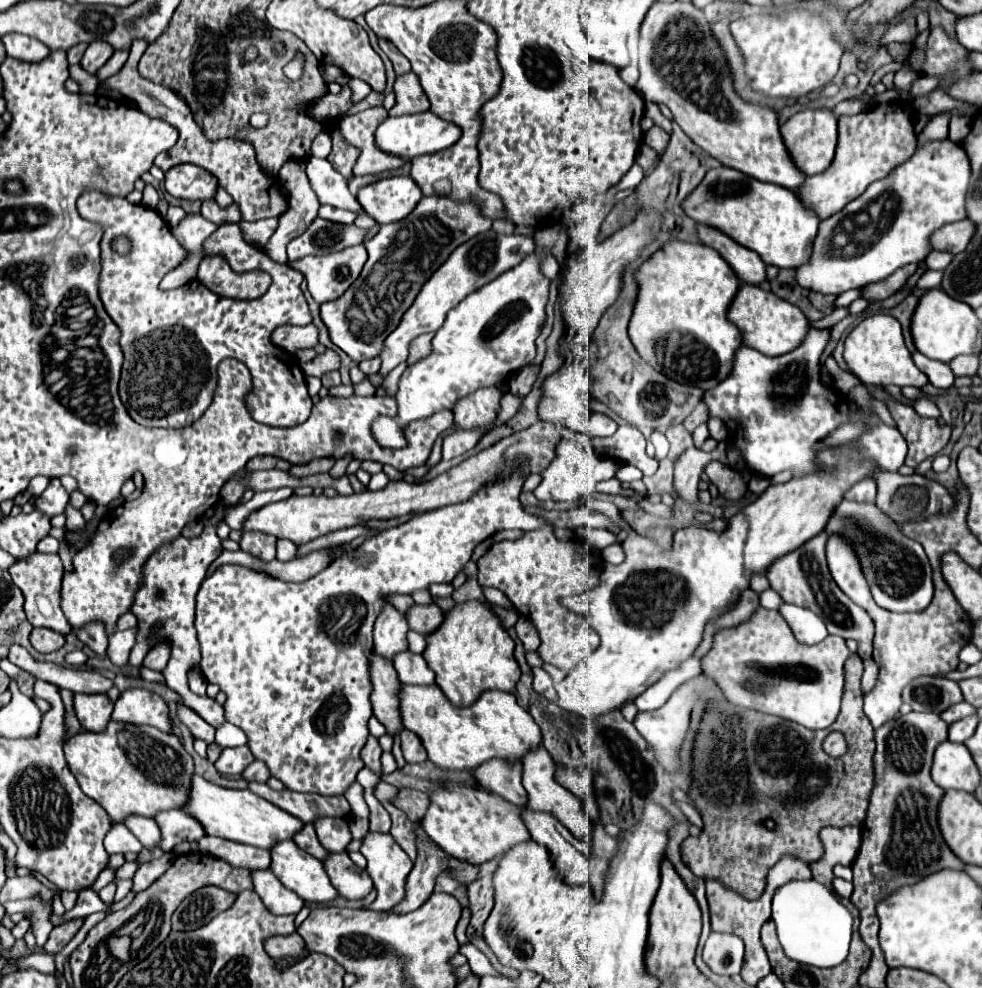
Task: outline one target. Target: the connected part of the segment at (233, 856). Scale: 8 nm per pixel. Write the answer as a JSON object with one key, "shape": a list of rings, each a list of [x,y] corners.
{"shape":[[[205,835],[197,841],[199,851],[225,859],[235,867],[249,867],[249,869],[269,869],[271,857],[269,851],[257,849],[250,845],[235,843],[220,837]]]}

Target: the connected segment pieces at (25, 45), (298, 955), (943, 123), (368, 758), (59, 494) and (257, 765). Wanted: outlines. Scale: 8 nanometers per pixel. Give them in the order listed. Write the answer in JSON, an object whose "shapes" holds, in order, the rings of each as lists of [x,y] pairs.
{"shapes":[[[[9,33],[1,41],[7,49],[7,55],[15,57],[17,61],[35,63],[35,61],[43,61],[43,57],[47,57],[51,53],[41,41],[35,41],[33,37],[19,35],[19,33]]],[[[291,933],[287,937],[269,937],[265,943],[265,951],[273,957],[273,959],[283,959],[283,957],[295,957],[297,961],[305,959],[311,951],[307,951],[305,941],[297,935]]],[[[949,113],[935,115],[935,117],[927,123],[927,127],[917,135],[917,147],[919,147],[923,141],[947,139],[947,133],[949,133],[949,119],[951,119]]],[[[369,735],[369,741],[363,747],[363,751],[361,751],[361,757],[365,761],[365,767],[369,767],[375,773],[381,773],[381,753],[383,753],[383,749],[379,747],[377,737]]],[[[51,479],[47,489],[43,491],[43,495],[35,503],[37,503],[39,511],[43,511],[47,517],[53,517],[53,515],[61,515],[63,513],[67,501],[69,501],[69,495],[63,489],[61,481],[59,479]]],[[[253,761],[245,771],[243,771],[243,777],[247,779],[247,781],[261,781],[261,783],[265,783],[267,779],[269,779],[269,769],[267,769],[267,765],[263,763],[263,761]]]]}

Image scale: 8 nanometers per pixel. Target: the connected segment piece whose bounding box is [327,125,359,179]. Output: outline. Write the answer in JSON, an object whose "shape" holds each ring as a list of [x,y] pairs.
{"shape":[[[337,125],[329,127],[327,133],[331,135],[331,143],[333,143],[333,149],[329,153],[329,161],[343,177],[349,179],[353,175],[353,165],[359,157],[359,149],[355,149],[353,145],[347,145],[347,141],[343,141],[343,135],[339,133]]]}

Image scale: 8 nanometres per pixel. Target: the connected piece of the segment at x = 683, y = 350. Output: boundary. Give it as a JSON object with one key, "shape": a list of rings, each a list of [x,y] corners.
{"shape":[[[669,241],[639,265],[639,269],[635,271],[635,281],[639,293],[631,315],[629,337],[639,357],[643,357],[645,363],[649,363],[665,377],[671,377],[673,381],[685,385],[689,383],[693,387],[707,391],[713,389],[717,383],[721,383],[733,367],[735,351],[741,347],[741,333],[727,319],[727,309],[739,287],[739,279],[735,277],[727,261],[707,245]]]}

